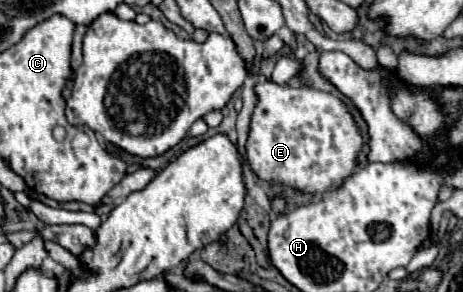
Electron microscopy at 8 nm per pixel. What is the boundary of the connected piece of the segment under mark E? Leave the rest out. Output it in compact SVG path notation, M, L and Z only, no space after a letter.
M252 75L254 89L258 93L258 105L250 125L250 137L246 143L248 161L260 179L276 181L280 185L292 185L306 193L322 193L334 181L342 183L346 177L354 173L356 155L362 147L364 139L356 129L354 119L340 99L330 93L314 91L314 89L292 89L288 85L278 85L274 81L266 81L264 77Z

